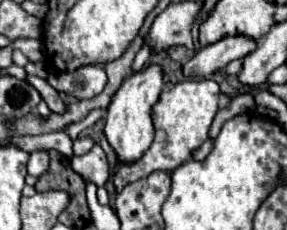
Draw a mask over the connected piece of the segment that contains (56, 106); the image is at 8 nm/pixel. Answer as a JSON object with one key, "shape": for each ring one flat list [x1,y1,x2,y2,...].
{"shape":[[26,74,26,80,40,92,40,96,46,100,46,104,48,104,48,108,52,110,52,112,64,112,64,102,60,100,60,96,58,96,58,92,44,80,44,78,38,78,38,76,32,76,32,74]]}

